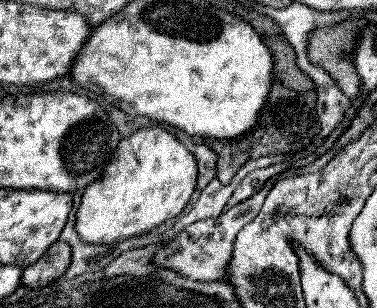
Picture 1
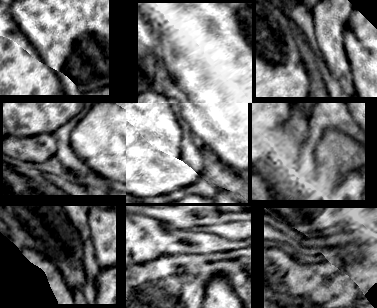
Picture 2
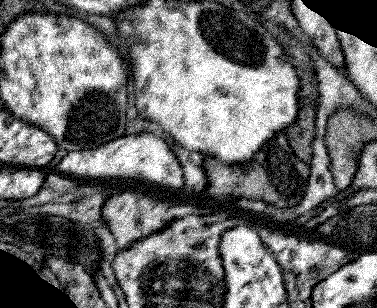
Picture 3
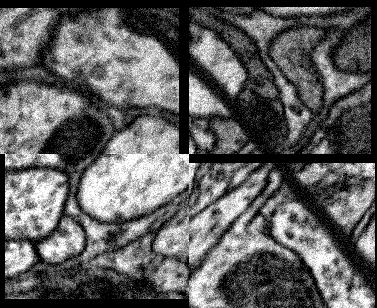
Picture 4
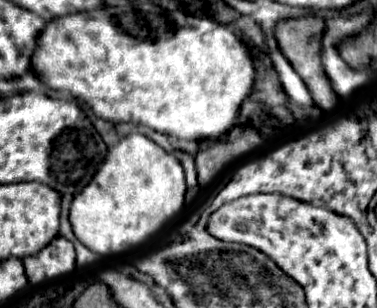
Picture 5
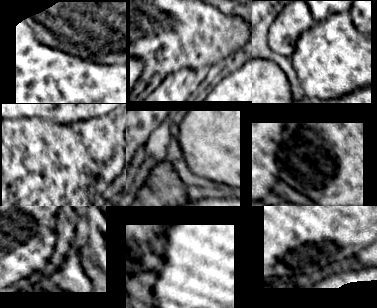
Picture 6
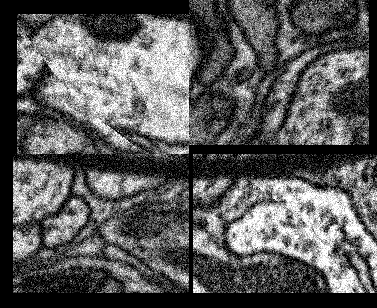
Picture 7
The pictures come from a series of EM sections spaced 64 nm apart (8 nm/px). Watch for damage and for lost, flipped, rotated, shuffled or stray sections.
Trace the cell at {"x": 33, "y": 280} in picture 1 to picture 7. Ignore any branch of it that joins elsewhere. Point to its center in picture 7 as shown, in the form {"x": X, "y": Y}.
{"x": 61, "y": 229}

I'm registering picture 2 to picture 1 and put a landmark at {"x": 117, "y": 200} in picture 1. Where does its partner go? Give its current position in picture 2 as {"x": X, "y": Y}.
{"x": 116, "y": 137}

